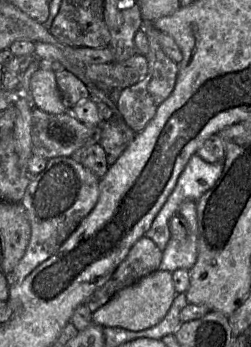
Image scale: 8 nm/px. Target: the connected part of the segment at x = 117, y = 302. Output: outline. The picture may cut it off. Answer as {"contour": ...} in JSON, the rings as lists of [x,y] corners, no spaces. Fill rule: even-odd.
{"contour":[[[159,269],[114,295],[105,305],[92,313],[93,323],[102,327],[119,327],[130,331],[152,328],[165,317],[176,295],[172,273]]]}

